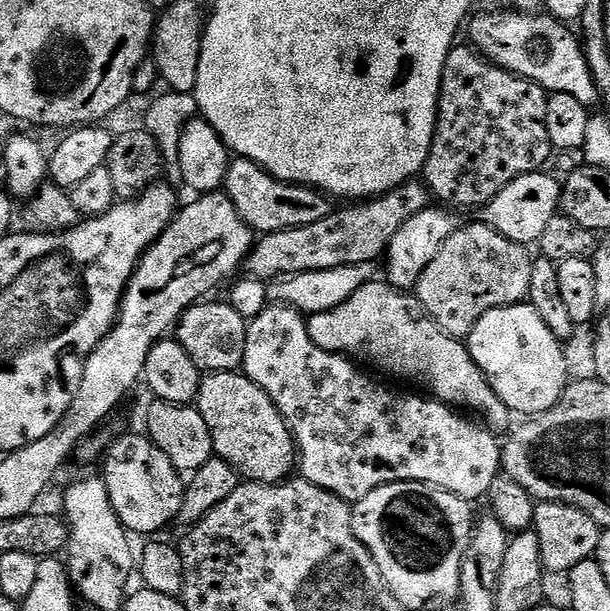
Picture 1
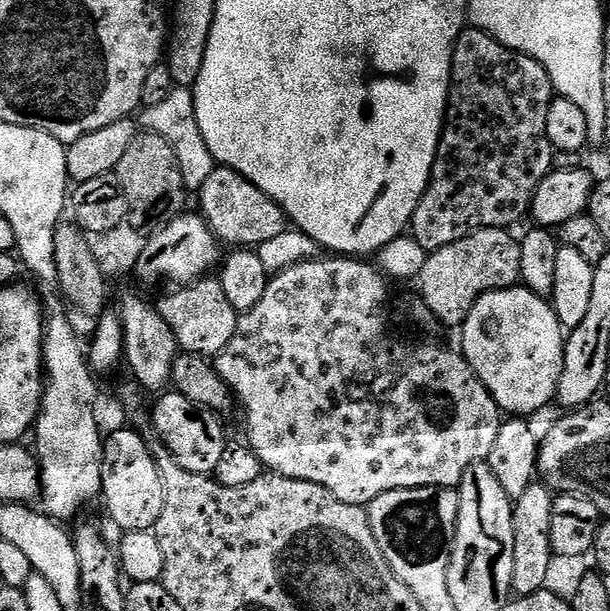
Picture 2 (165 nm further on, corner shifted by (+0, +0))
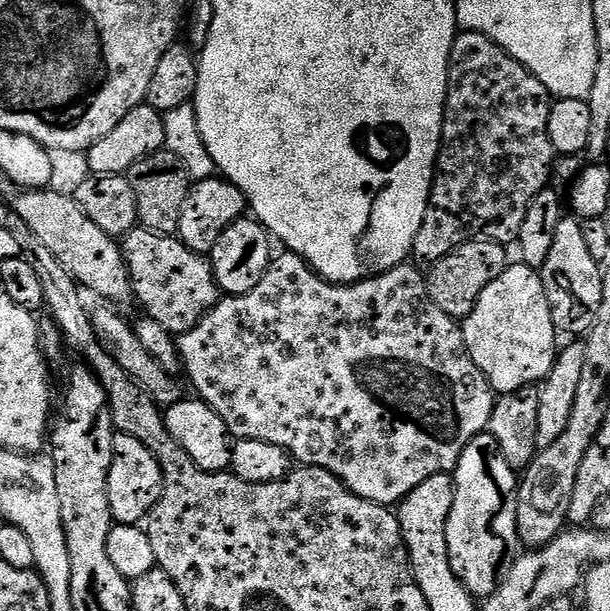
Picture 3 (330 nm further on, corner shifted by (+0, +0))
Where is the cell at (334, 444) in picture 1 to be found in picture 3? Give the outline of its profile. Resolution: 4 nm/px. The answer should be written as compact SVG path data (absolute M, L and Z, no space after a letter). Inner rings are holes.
M289 251L283 255L273 259L262 282L258 282L254 290L241 296L225 295L202 317L198 326L189 332L179 333L182 372L185 377L188 375L189 382L196 387L195 395L219 414L236 440L274 442L274 446L282 446L287 450L297 465L326 470L337 476L351 492L375 504L399 505L401 500L422 486L422 482L443 472L455 473L462 450L466 450L473 438L488 431L498 396L482 370L474 366L474 358L470 358L466 350L463 327L450 318L450 314L443 312L434 303L434 298L430 298L425 273L415 263L405 262L353 284L332 284L329 280L323 280L311 264L300 256Z

